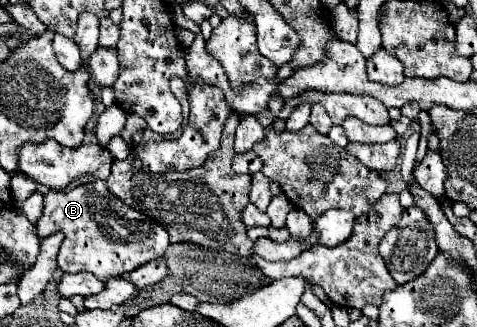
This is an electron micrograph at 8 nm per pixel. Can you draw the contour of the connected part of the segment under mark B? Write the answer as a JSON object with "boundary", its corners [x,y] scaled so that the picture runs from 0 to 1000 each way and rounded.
{"boundary":[[[195,550],[195,557],[170,563],[161,575],[103,581],[94,593],[90,661],[82,667],[82,679],[73,691],[78,691],[82,734],[94,734],[99,722],[107,722],[115,709],[128,709],[136,722],[136,734],[124,758],[124,820],[132,832],[191,832],[212,862],[224,862],[237,844],[262,844],[262,838],[279,832],[283,820],[338,789],[354,752],[354,716],[342,703],[342,691],[333,691],[325,673],[300,661],[296,648],[270,636],[245,599],[233,599],[233,587],[224,587],[220,550]]]}

